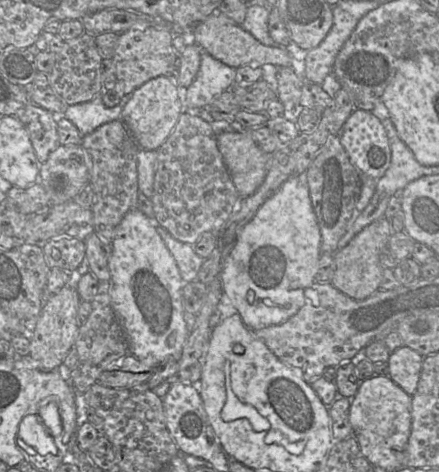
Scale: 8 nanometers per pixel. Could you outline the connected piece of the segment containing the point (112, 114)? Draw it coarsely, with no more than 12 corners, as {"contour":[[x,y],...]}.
{"contour":[[101,94],[67,105],[62,116],[83,137],[120,120],[126,104],[103,104]]}

